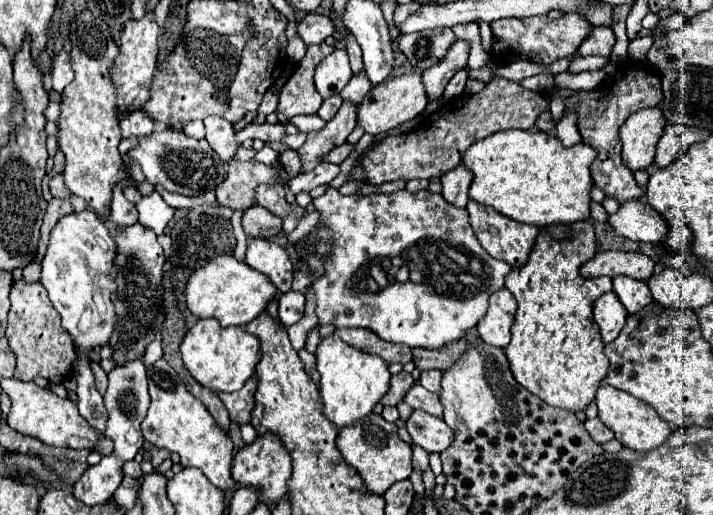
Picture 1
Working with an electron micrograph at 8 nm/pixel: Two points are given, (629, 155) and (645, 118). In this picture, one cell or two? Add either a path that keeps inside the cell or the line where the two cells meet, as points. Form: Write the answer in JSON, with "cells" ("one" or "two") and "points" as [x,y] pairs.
{"cells":"one","points":[[628,142]]}

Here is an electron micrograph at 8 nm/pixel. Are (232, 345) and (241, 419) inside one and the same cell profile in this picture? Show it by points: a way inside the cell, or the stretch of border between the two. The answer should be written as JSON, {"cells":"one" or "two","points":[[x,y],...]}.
{"cells":"two","points":[[218,394],[221,392],[233,393],[234,391],[239,391],[246,384],[246,381],[248,381],[248,379],[251,379],[253,376],[255,376]]}

